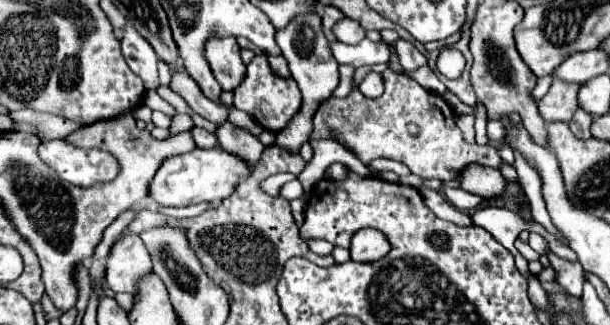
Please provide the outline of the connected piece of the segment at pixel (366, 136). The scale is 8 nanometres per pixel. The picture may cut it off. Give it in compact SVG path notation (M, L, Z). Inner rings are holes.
M392 69L384 71L384 93L378 99L368 99L358 89L352 89L344 99L328 97L322 101L314 115L312 137L330 137L330 127L336 129L338 139L350 145L354 155L364 163L378 157L394 159L404 163L414 175L438 179L442 183L458 181L464 167L470 163L492 169L500 169L502 165L502 159L492 145L472 145L464 141L462 131L456 127L454 111L440 95L426 91L414 79ZM410 123L418 127L418 135L410 135L407 127Z

